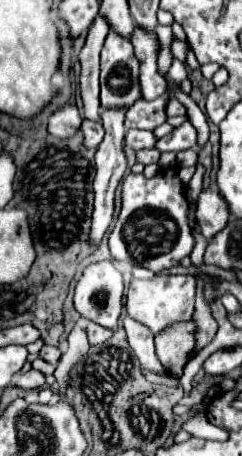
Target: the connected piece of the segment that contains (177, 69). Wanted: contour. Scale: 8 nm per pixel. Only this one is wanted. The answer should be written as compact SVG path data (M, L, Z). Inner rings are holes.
M172 58L172 66L170 66L170 70L168 70L168 76L170 76L174 82L180 84L180 82L186 78L186 64L180 62L178 58Z

